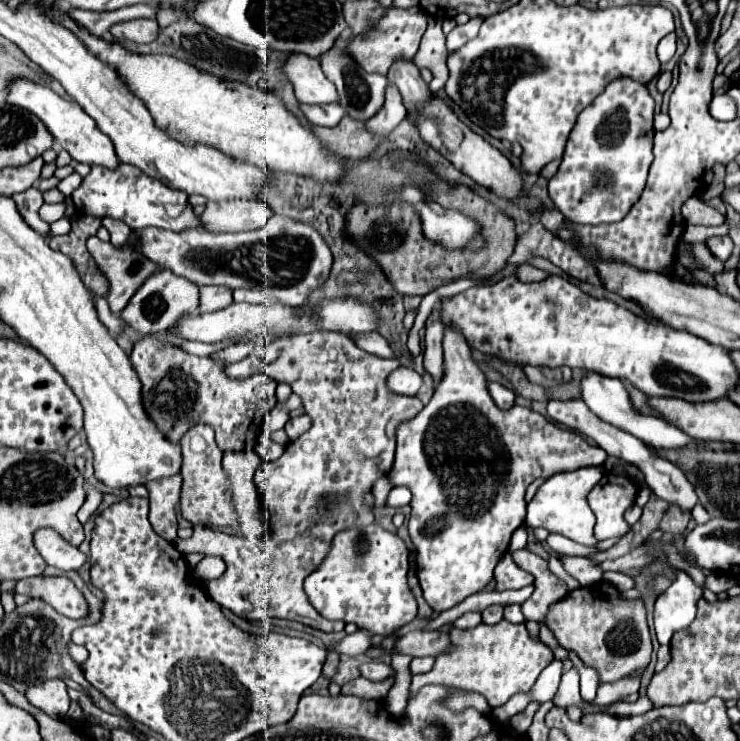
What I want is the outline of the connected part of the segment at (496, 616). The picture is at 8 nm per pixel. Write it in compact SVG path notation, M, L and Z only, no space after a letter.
M491 605L483 611L483 623L497 623L503 619L503 607L501 605Z

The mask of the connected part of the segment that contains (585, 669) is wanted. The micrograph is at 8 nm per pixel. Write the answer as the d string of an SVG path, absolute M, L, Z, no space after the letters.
M568 651L568 655L573 663L573 669L579 673L579 679L581 679L581 697L583 697L583 701L593 701L595 693L597 693L597 687L601 685L599 673L593 667L585 665L573 651Z

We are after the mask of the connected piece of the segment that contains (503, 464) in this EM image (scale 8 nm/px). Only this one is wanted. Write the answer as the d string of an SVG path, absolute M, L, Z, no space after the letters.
M451 327L445 329L443 351L443 381L435 389L429 405L425 405L413 421L399 425L395 461L387 473L393 485L405 485L413 493L409 535L417 549L417 579L425 601L437 613L455 607L493 579L493 569L503 553L507 553L511 533L525 521L525 491L535 479L601 465L607 459L607 453L601 447L589 445L575 431L559 429L555 423L527 407L511 411L497 409L489 397L485 375L471 359L469 345Z

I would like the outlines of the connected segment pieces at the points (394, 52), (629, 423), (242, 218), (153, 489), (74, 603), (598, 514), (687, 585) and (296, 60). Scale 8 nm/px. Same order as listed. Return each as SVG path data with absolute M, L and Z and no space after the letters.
M389 7L385 11L385 15L381 19L377 19L369 31L359 33L359 35L353 35L351 33L349 45L345 47L345 53L359 67L363 67L367 73L387 75L391 63L397 57L407 57L407 59L413 59L415 57L425 29L427 29L427 15L425 15L425 11L421 7L409 7L409 9Z
M585 373L581 377L581 395L583 395L583 401L587 403L587 407L603 421L615 425L615 427L621 427L623 431L629 431L631 435L639 437L643 443L647 445L653 445L657 449L677 449L677 447L685 447L685 445L695 445L695 443L701 443L697 439L691 439L687 437L685 433L681 433L681 429L661 421L661 417L657 415L641 415L637 413L633 407L631 407L631 401L629 401L629 393L627 389L623 387L623 383L619 379L609 379L609 377L601 377L601 373Z
M259 199L209 201L201 221L209 231L251 231L265 227L273 213L273 207Z
M181 475L153 481L149 489L149 521L153 530L165 540L177 539L177 501L181 495Z
M67 577L21 579L17 585L17 593L25 593L31 597L45 597L49 605L53 605L61 615L71 619L83 619L89 615L89 605L83 593Z
M605 473L601 481L589 491L587 503L595 513L594 535L603 541L623 537L629 531L623 513L635 503L637 487L625 475Z
M685 571L675 573L669 589L655 601L655 635L659 645L669 645L673 633L693 621L701 595L703 591Z
M289 53L281 65L283 75L295 89L299 103L329 103L337 101L335 85L325 77L317 59L305 53Z

